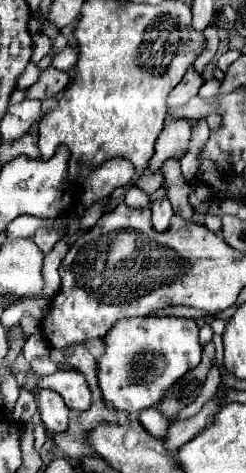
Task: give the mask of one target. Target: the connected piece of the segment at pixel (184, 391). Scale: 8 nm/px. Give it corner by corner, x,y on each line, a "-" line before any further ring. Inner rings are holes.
208,343
208,345
204,347
200,365
196,365
196,367
190,369
182,379
178,379
178,381
166,391
166,395
162,397
158,409
160,409
160,413
162,413
164,417
172,417
172,413
176,413
176,411
180,411
182,407
190,405
190,403
198,397
198,393
200,393
200,389
202,389
202,383
206,381
206,375
208,375
210,369
212,369
212,361
214,361
214,345

